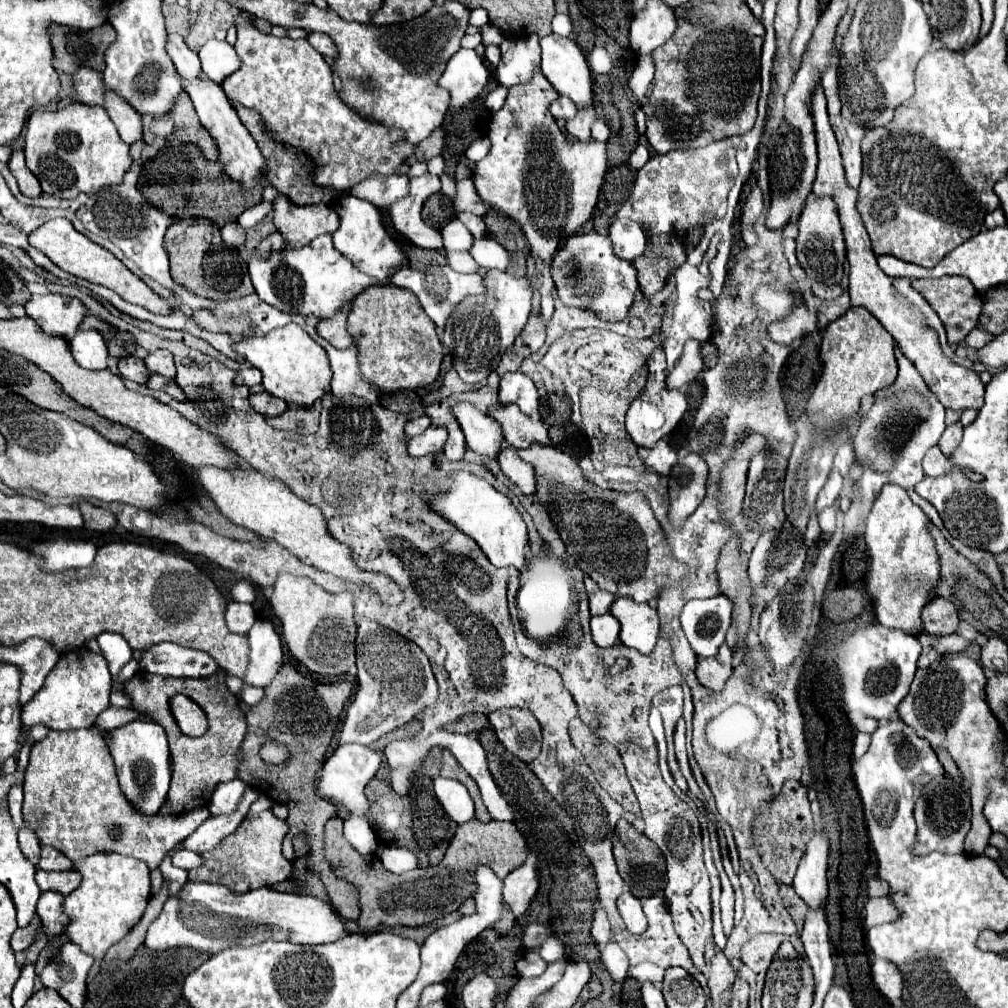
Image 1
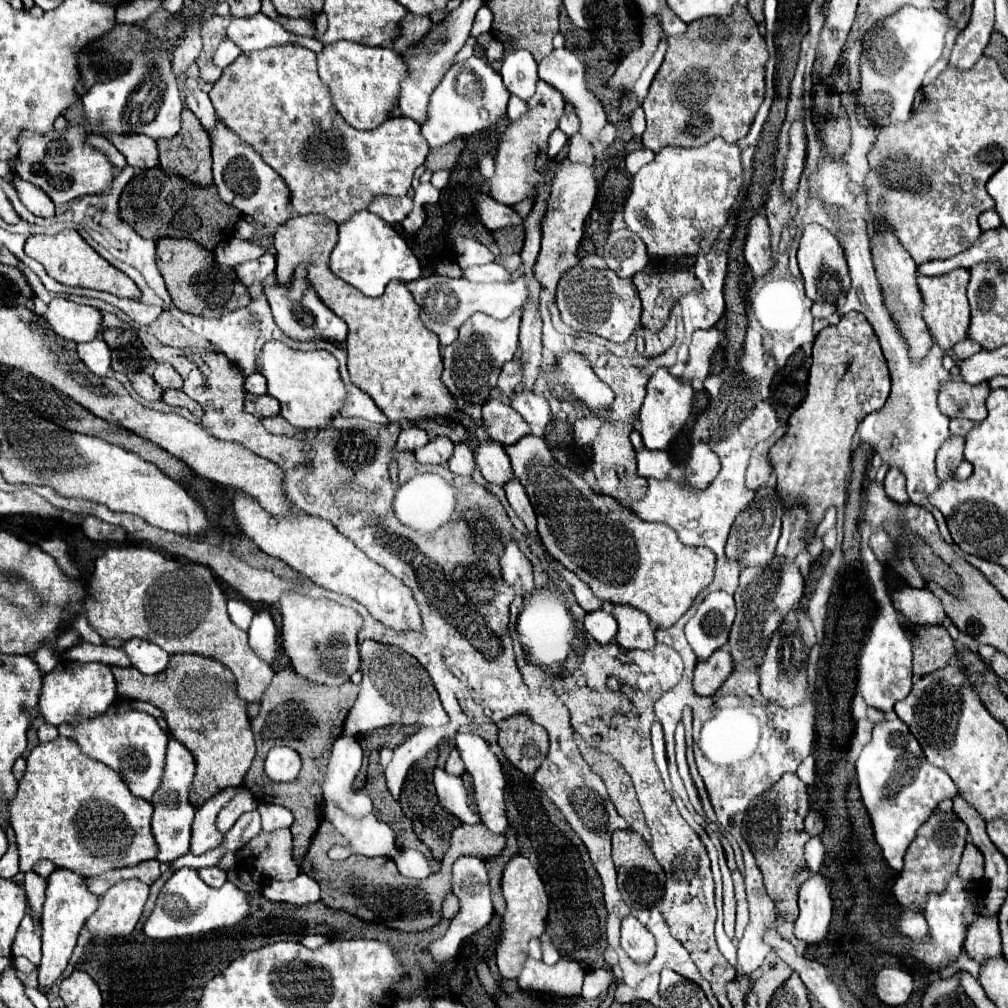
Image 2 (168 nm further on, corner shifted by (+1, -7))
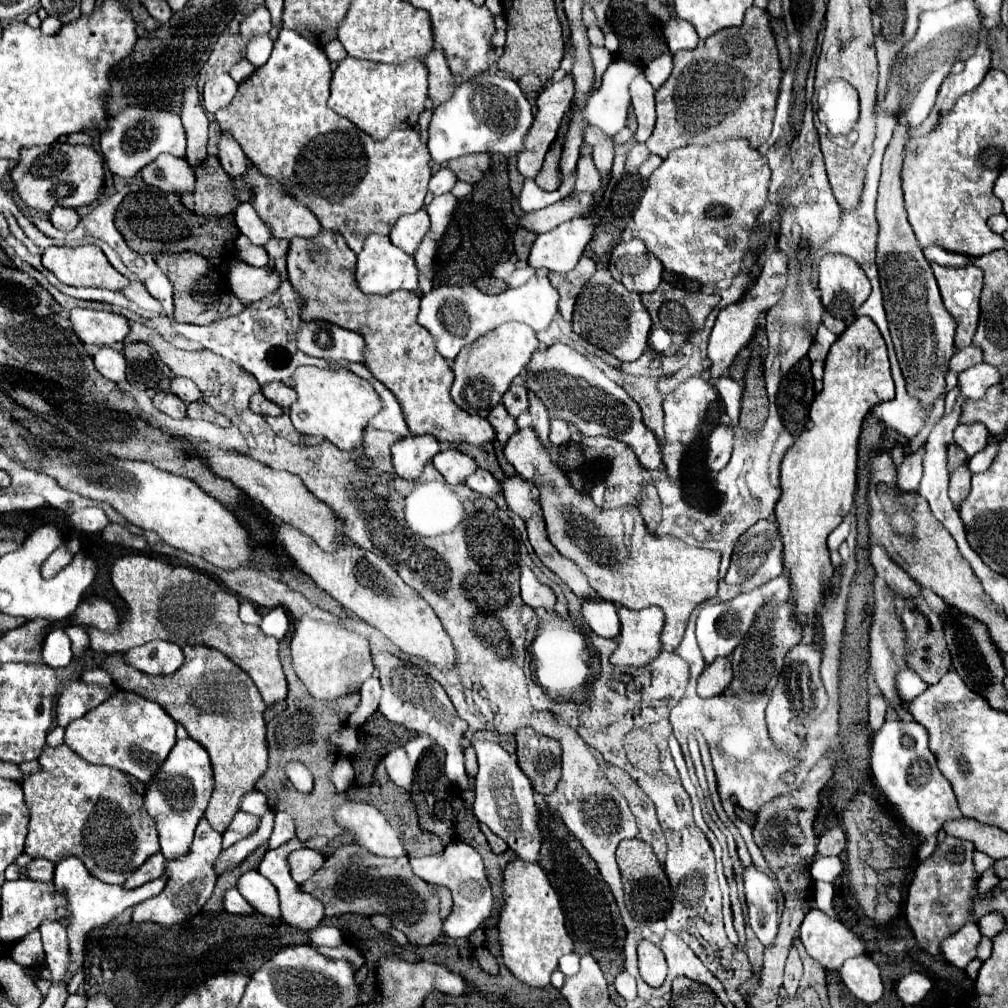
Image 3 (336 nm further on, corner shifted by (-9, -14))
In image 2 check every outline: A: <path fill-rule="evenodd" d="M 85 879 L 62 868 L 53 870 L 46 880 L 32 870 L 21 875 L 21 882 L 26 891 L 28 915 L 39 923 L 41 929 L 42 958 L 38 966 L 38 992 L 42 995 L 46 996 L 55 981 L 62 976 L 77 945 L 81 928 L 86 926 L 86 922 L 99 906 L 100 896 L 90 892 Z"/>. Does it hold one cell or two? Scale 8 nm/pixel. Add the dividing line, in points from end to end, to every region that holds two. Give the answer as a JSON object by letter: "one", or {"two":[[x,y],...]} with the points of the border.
{"A":{"two":[[46,880],[45,900],[41,909],[40,922]]}}

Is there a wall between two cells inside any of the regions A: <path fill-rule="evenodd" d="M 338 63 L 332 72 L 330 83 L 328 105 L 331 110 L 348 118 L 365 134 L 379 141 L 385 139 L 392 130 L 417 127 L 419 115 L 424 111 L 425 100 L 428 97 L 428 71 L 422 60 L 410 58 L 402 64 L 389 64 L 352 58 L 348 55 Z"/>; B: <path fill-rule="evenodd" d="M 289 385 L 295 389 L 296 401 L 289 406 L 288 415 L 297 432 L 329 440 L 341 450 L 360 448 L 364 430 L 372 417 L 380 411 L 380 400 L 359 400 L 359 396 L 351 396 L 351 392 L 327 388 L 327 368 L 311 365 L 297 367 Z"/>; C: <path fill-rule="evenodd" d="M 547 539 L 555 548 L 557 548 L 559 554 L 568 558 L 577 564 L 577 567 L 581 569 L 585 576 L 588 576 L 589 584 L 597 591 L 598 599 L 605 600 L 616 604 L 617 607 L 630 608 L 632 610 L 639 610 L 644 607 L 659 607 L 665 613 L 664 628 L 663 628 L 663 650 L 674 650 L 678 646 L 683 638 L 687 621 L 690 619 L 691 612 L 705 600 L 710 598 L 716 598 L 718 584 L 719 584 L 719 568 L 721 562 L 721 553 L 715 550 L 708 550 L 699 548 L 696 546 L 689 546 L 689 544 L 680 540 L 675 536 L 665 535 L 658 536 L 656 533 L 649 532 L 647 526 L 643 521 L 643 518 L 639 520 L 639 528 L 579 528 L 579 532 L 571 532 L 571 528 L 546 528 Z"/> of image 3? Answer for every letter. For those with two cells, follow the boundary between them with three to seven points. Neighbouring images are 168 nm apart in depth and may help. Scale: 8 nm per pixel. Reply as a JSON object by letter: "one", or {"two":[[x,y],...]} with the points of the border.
{"A":"one","B":"one","C":"one"}

